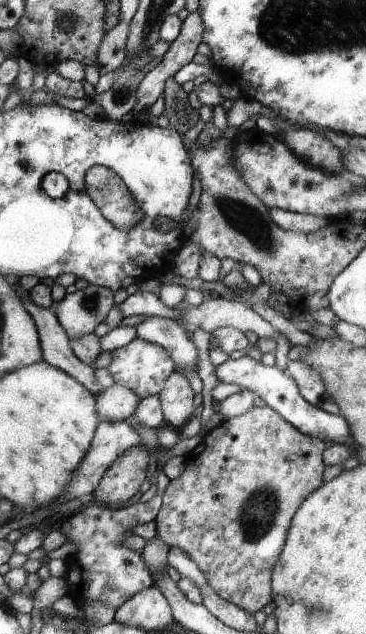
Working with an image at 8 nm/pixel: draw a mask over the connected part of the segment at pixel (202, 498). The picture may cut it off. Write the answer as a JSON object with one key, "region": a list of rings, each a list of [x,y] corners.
{"region":[[[268,405],[264,407],[252,406],[248,412],[236,416],[236,418],[224,419],[219,425],[206,432],[193,450],[183,455],[186,459],[184,472],[178,478],[169,481],[164,492],[161,512],[158,513],[158,518],[155,518],[156,537],[160,538],[162,542],[166,542],[170,547],[182,548],[194,560],[196,566],[200,568],[200,572],[206,576],[206,580],[214,588],[214,592],[217,592],[224,600],[228,600],[228,602],[254,615],[273,600],[273,569],[284,548],[292,517],[304,504],[306,498],[322,486],[322,472],[324,472],[325,463],[322,462],[322,452],[325,452],[326,447],[323,440],[302,434],[302,431],[299,431],[293,423],[282,418],[278,411],[272,410]]]}

